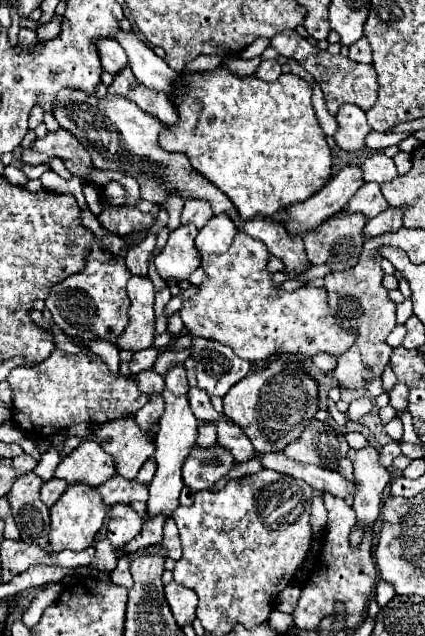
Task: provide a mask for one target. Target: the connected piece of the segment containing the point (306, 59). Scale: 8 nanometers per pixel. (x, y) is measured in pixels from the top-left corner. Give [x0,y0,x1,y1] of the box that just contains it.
[271,31,377,115]

